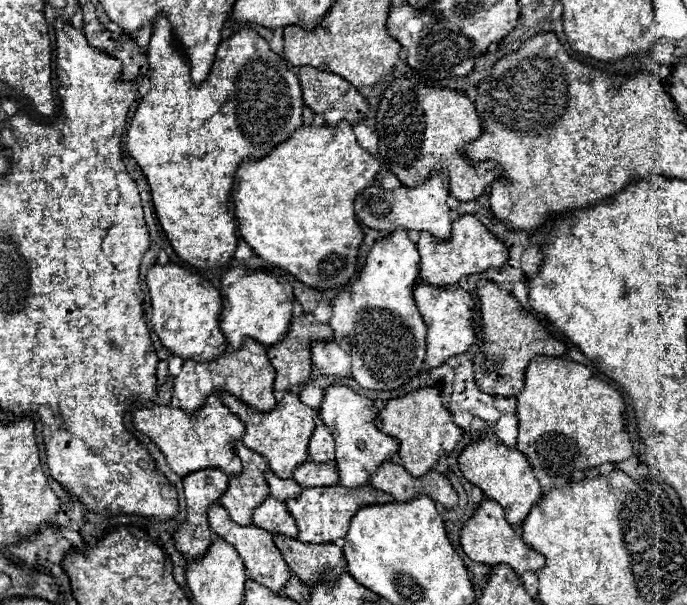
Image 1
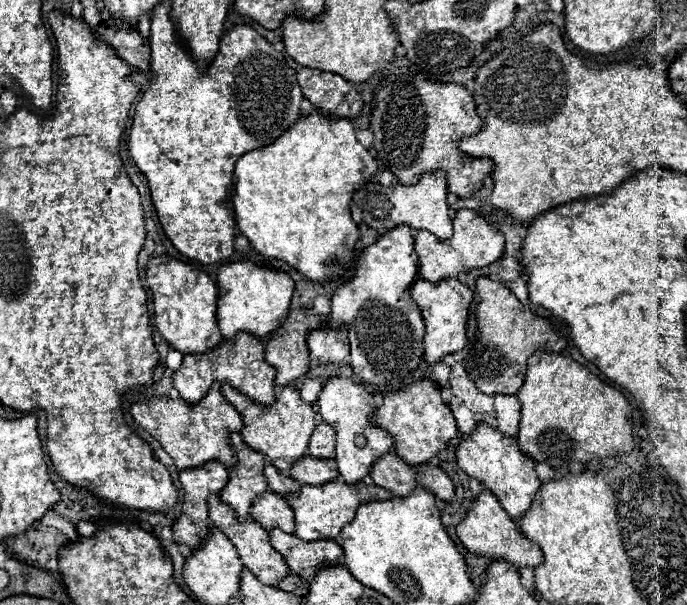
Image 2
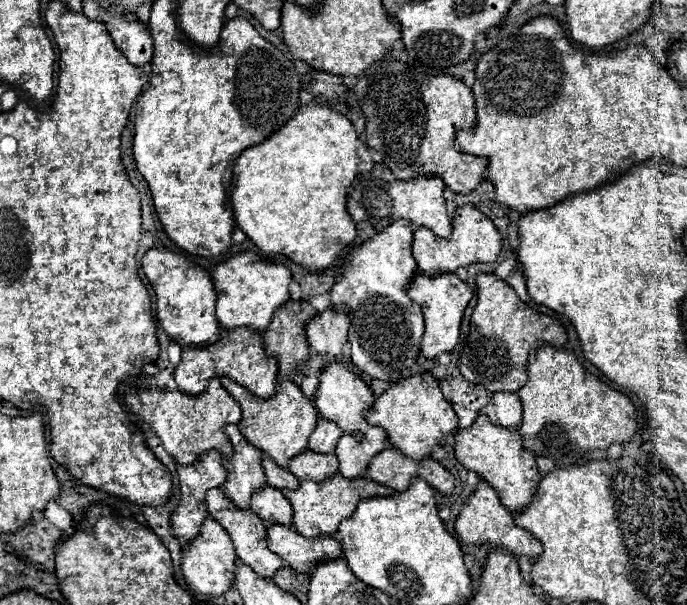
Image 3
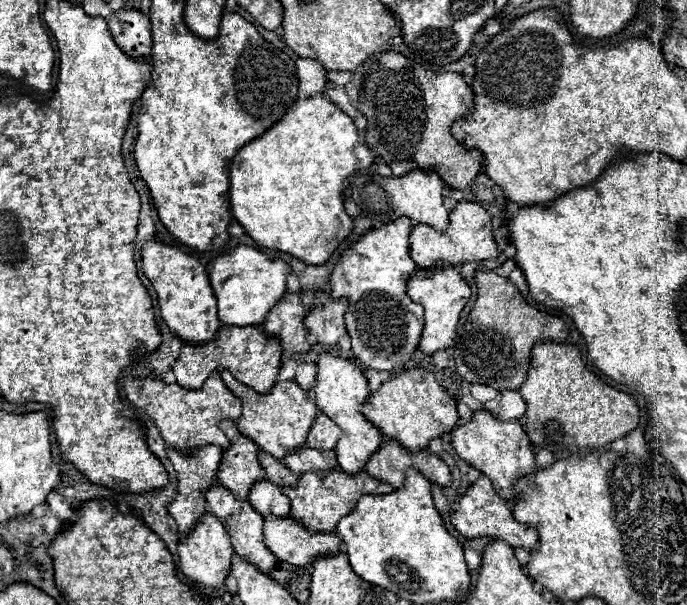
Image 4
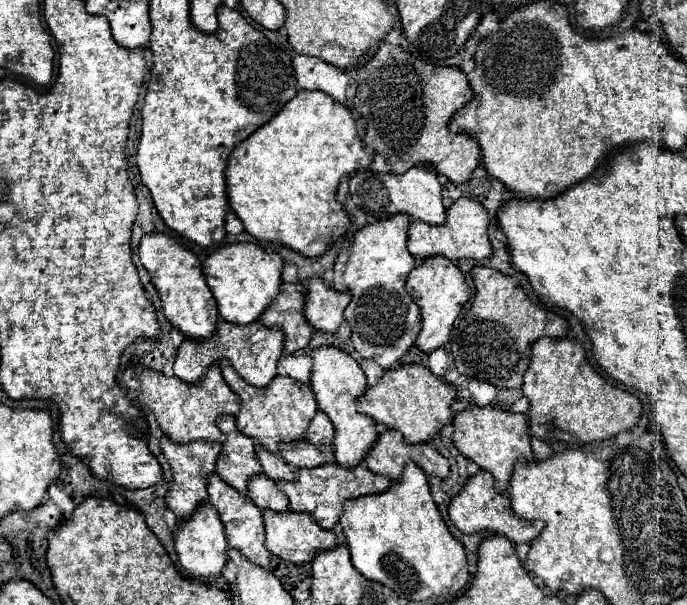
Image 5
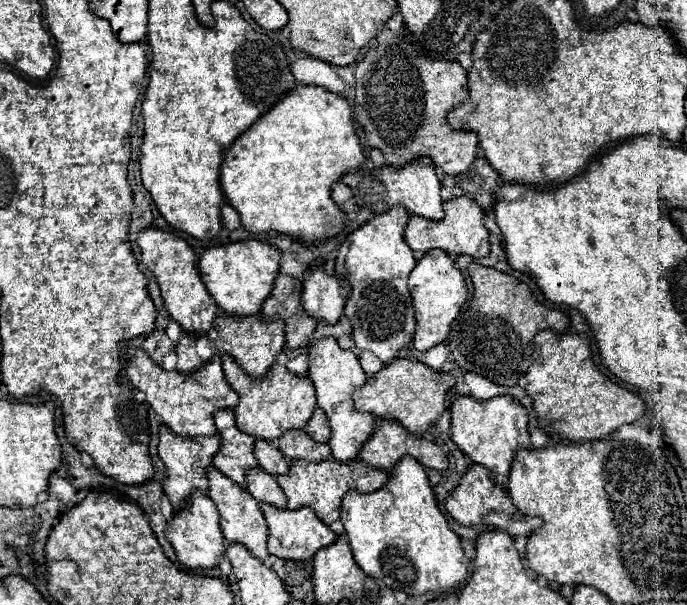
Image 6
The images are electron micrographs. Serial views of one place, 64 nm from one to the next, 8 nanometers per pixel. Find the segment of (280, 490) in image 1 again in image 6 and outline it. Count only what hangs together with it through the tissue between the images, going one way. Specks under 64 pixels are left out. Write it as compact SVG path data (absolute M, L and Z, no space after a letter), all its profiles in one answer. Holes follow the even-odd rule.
M258 438L254 444L254 456L256 456L260 468L264 468L268 474L272 474L272 476L288 474L288 460L284 458L284 454L280 454L280 450L276 448L274 442L260 442L260 438Z

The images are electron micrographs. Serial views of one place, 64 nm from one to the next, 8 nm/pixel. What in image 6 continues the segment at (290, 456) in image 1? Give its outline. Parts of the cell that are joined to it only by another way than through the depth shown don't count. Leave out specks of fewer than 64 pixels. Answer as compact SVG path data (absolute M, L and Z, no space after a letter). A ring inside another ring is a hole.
M230 354L222 356L222 366L224 366L228 384L240 396L234 416L236 416L236 426L242 432L268 440L268 442L274 442L286 430L304 428L306 422L312 418L312 412L316 408L316 396L314 396L314 386L308 378L300 378L300 376L288 372L288 368L274 364L266 376L256 380L256 378L250 378L244 370L240 370L240 366L234 362L234 358Z

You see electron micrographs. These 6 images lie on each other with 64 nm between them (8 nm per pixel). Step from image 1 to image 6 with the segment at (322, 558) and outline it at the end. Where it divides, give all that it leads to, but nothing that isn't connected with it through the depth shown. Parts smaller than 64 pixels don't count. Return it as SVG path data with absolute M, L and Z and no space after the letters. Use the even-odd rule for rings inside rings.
M262 506L262 512L268 522L268 552L272 556L286 560L306 560L336 540L336 534L324 522L320 522L314 510L308 506L300 506L296 510L276 510L276 506Z

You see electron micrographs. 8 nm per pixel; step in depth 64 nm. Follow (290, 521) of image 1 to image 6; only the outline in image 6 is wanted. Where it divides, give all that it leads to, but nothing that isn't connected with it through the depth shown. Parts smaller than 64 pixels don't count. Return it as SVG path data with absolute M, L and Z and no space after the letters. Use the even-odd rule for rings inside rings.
M260 468L248 470L246 488L258 502L266 502L276 508L286 508L286 496L276 484L276 478L272 478L270 474L264 474L264 470Z

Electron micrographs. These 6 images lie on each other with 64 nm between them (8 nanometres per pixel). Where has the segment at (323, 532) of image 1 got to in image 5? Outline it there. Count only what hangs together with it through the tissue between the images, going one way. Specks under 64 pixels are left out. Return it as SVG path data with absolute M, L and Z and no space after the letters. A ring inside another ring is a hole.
M324 464L318 468L298 468L296 482L278 482L278 488L290 498L290 510L292 512L308 512L316 518L316 522L322 528L332 530L334 524L338 522L340 514L342 514L342 504L348 498L384 492L390 488L390 478L378 476L362 464L358 464L354 468L344 468L338 464Z

